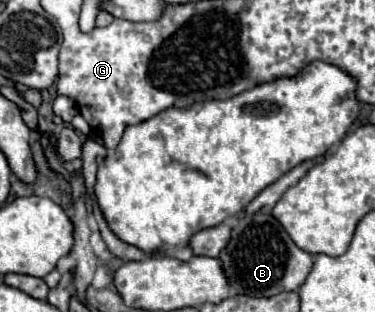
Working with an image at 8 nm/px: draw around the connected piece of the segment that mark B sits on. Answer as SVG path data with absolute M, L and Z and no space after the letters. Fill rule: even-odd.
M262 212L238 218L230 244L218 258L230 284L236 286L240 294L246 292L252 296L274 296L282 290L298 290L314 264L312 254L298 248L272 214Z

